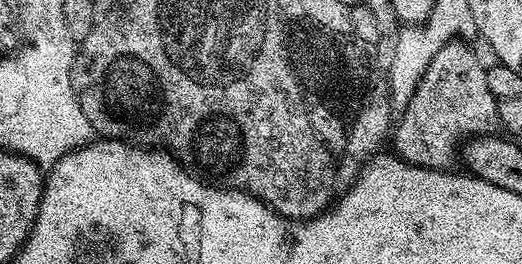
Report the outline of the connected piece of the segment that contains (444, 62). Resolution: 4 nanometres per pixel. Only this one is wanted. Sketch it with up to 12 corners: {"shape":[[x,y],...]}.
{"shape":[[463,41],[425,69],[393,127],[394,154],[454,168],[500,126],[487,67]]}

